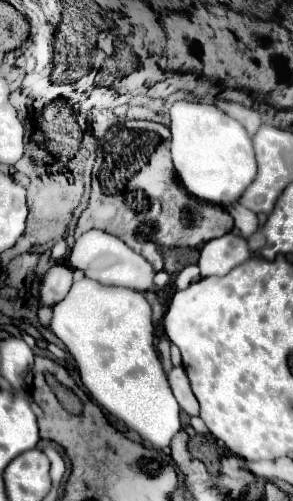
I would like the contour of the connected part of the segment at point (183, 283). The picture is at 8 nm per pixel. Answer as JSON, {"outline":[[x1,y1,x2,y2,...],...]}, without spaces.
{"outline":[[188,265,186,268,184,268,184,270,177,274,174,281,174,290,184,290,188,287,188,284,191,284,198,278,200,278,200,269,198,265]]}

